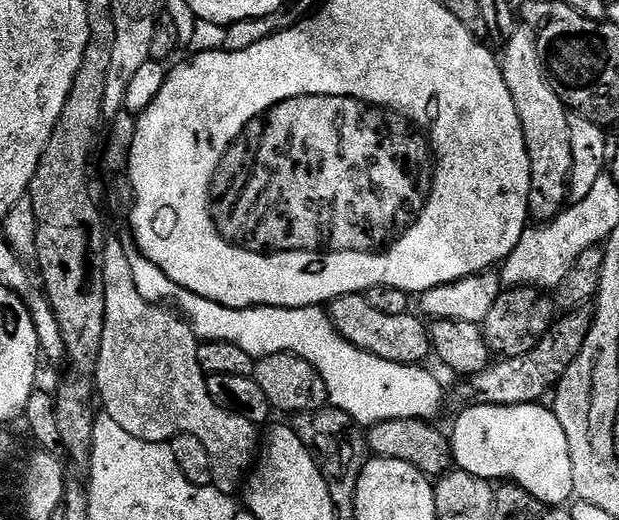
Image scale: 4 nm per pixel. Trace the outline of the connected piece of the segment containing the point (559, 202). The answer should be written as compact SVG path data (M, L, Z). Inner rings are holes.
M527 26L514 27L511 38L504 41L505 57L500 57L501 73L511 90L515 110L519 110L519 122L523 126L523 138L527 142L527 154L531 158L531 190L529 191L529 215L534 221L548 222L555 219L566 207L569 195L569 172L572 170L571 132L568 118L571 115L565 103L551 90L545 75L545 61L537 49L537 36Z

